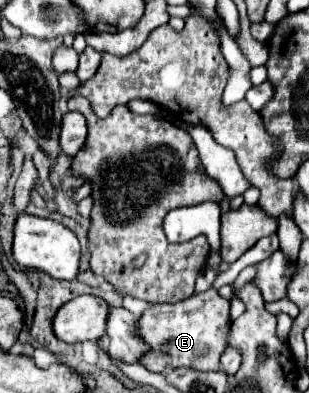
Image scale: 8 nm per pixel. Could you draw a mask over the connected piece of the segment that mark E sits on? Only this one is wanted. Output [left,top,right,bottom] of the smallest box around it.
[135,288,229,372]

